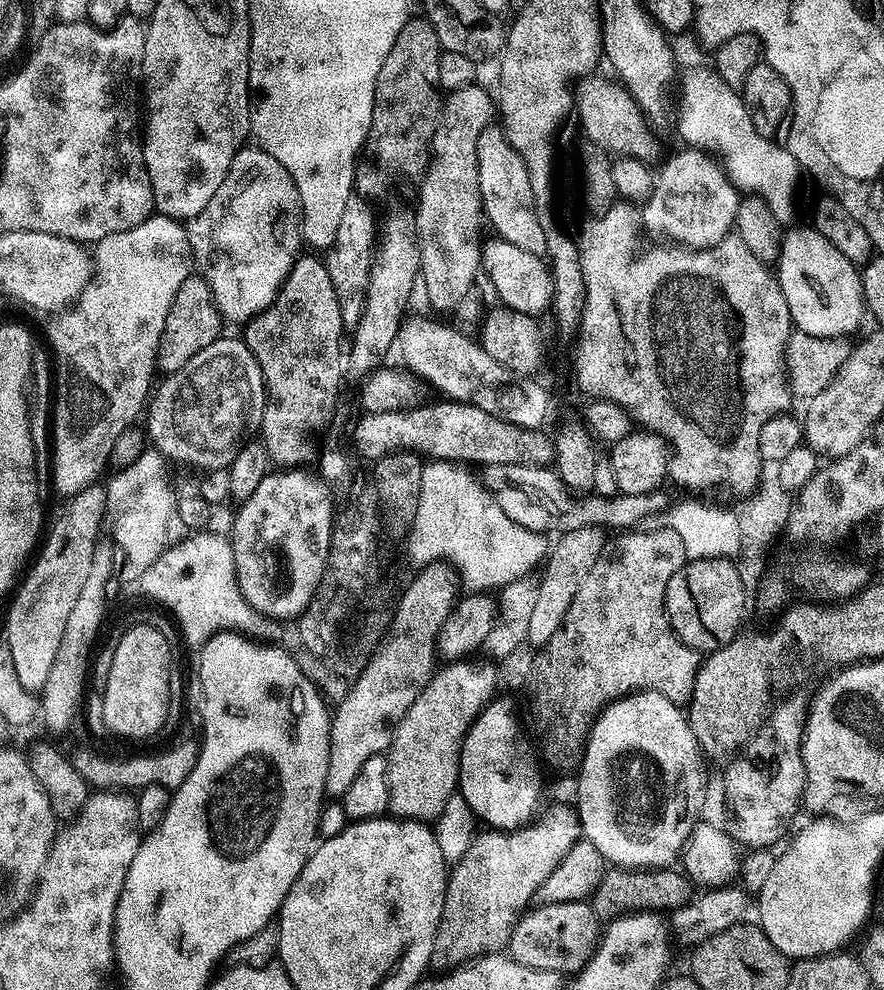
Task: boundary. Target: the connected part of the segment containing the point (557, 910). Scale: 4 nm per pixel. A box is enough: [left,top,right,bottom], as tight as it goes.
[506,900,602,974]

